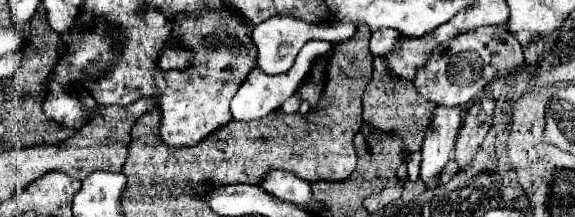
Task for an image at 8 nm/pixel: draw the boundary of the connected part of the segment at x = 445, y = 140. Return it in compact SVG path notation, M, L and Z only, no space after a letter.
M440 106L436 108L434 120L428 126L426 138L422 144L420 178L424 180L426 190L438 188L440 172L452 158L460 126L462 126L460 108L440 108Z

